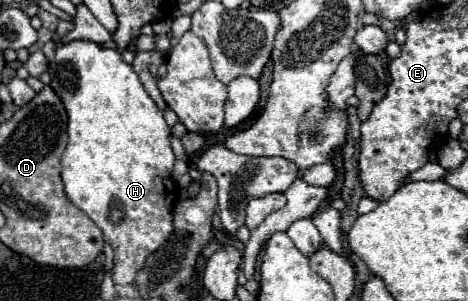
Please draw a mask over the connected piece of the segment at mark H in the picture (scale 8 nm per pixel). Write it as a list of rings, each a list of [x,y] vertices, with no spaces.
[[[71,41],[71,43],[61,43],[55,49],[55,61],[49,65],[51,71],[51,87],[55,89],[55,93],[59,93],[67,115],[69,115],[69,123],[67,123],[67,135],[69,135],[69,143],[67,149],[61,157],[61,179],[63,179],[63,187],[65,187],[65,195],[69,197],[69,201],[79,207],[81,211],[85,211],[93,223],[103,231],[103,239],[105,243],[109,243],[115,251],[115,265],[113,265],[113,277],[117,285],[129,285],[135,281],[137,271],[143,269],[145,259],[149,257],[149,253],[157,251],[163,243],[167,243],[169,235],[173,233],[173,207],[177,203],[177,197],[173,197],[175,193],[175,185],[169,179],[171,171],[173,171],[173,163],[175,163],[175,153],[171,149],[169,137],[171,137],[171,127],[165,123],[163,119],[163,111],[155,105],[155,101],[147,95],[147,91],[143,89],[137,73],[133,71],[131,65],[127,65],[121,55],[115,49],[101,49],[97,43],[93,41]]]

